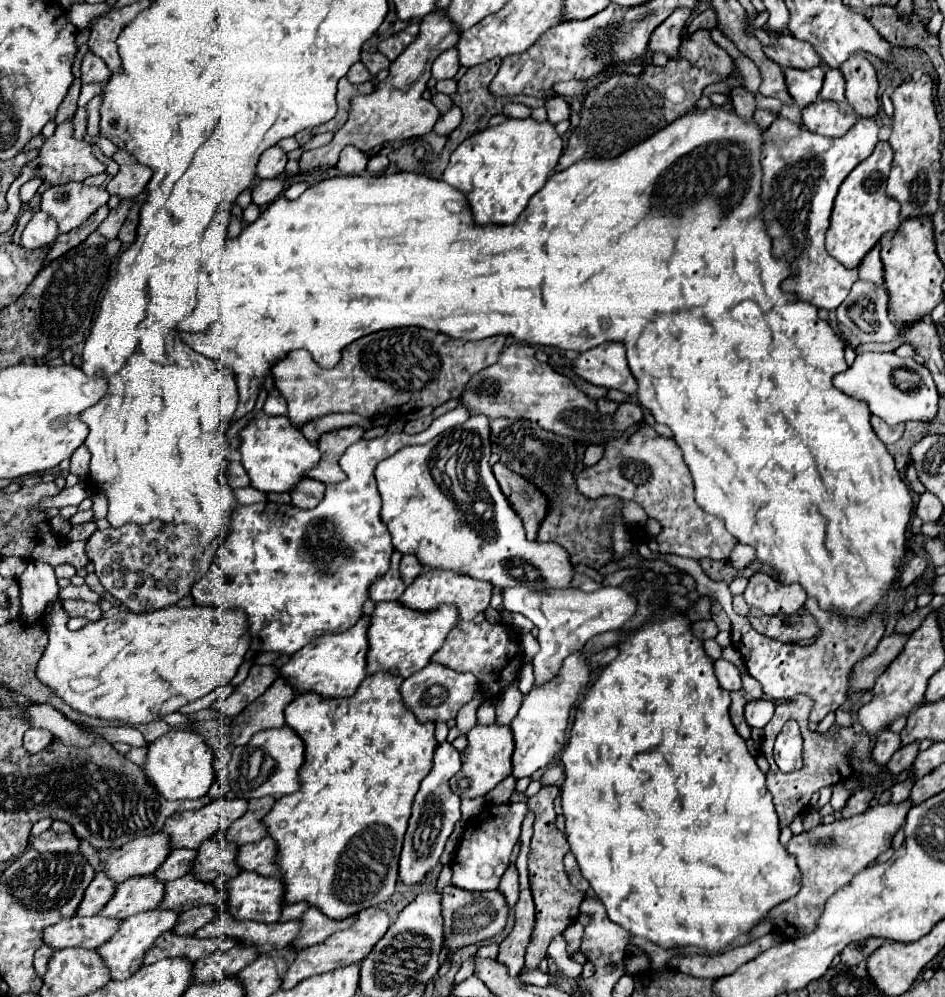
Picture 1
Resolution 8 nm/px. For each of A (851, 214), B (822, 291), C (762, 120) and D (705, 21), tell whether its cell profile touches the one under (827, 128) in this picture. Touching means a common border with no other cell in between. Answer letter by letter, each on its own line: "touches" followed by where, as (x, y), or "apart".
A: apart
B: touches (825, 135)
C: apart
D: apart

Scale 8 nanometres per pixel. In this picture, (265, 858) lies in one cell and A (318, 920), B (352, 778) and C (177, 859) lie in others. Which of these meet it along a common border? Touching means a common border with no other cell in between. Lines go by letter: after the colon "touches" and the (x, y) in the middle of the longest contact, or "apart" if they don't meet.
A: apart
B: touches (275, 854)
C: apart

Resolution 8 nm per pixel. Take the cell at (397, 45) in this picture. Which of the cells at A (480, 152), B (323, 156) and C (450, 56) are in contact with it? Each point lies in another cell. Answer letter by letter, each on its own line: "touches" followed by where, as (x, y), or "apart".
A: apart
B: touches (409, 43)
C: apart

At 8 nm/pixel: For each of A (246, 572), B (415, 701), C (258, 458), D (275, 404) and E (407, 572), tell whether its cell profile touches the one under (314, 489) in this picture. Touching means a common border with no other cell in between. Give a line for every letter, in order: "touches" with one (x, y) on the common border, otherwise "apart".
A: touches (311, 507)
B: apart
C: touches (296, 483)
D: apart
E: apart

